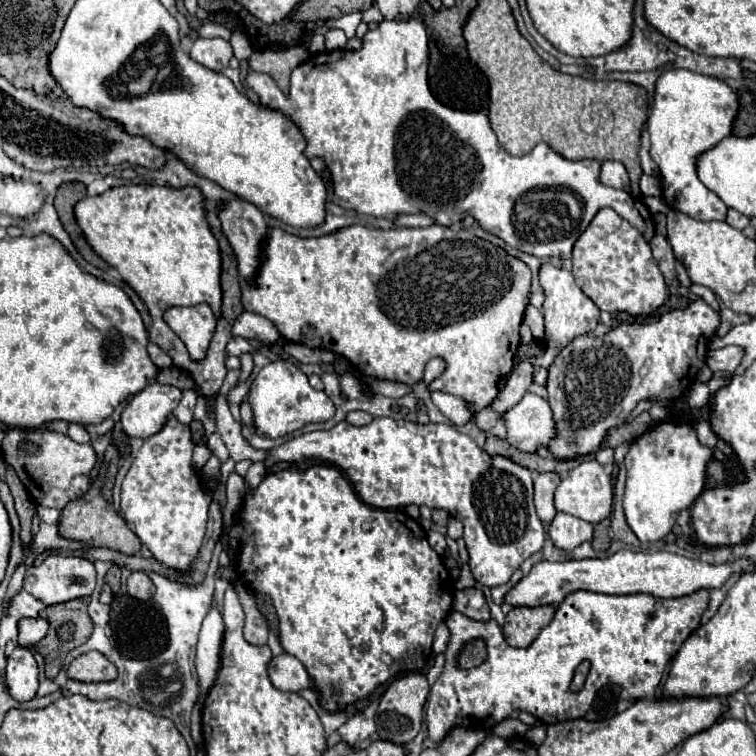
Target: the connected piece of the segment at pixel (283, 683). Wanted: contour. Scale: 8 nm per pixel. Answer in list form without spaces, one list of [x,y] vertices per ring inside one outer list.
[[[289,653],[273,657],[269,675],[271,683],[275,683],[275,687],[281,691],[303,691],[307,687],[313,687],[313,679],[307,673],[305,665]]]

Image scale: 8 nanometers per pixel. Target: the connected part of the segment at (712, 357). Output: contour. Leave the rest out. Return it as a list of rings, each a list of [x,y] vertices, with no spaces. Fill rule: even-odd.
[[[727,345],[727,347],[721,347],[721,349],[715,349],[707,355],[707,365],[711,371],[735,371],[737,365],[741,363],[745,351],[743,347],[737,347],[737,345]]]

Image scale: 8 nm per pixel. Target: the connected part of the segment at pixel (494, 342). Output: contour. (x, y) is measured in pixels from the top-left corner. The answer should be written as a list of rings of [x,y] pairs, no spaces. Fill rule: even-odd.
[[[351,225],[351,227],[339,229],[337,233],[317,237],[317,239],[315,237],[301,239],[301,237],[289,235],[283,229],[275,227],[275,229],[271,229],[269,239],[265,241],[263,253],[265,253],[265,261],[263,261],[263,267],[259,269],[257,279],[253,281],[255,289],[251,289],[249,283],[243,285],[243,307],[247,311],[255,311],[255,313],[271,319],[279,327],[279,333],[286,340],[311,348],[335,351],[335,353],[347,357],[358,371],[367,377],[385,379],[385,381],[399,381],[399,383],[407,383],[407,385],[415,385],[423,379],[423,367],[431,357],[443,357],[447,361],[447,369],[439,379],[435,379],[429,385],[431,392],[443,391],[449,395],[457,395],[473,407],[473,413],[481,411],[483,407],[489,407],[497,399],[497,393],[499,393],[497,383],[501,377],[509,375],[509,371],[513,367],[513,357],[515,357],[519,341],[521,341],[519,327],[521,327],[523,313],[525,313],[525,309],[529,305],[529,297],[531,297],[531,271],[521,259],[507,255],[501,247],[475,237],[467,229],[459,229],[455,233],[451,227],[443,227],[443,225],[431,225],[425,229],[401,227],[401,229],[387,229],[387,231],[385,229],[369,229],[363,225]]]

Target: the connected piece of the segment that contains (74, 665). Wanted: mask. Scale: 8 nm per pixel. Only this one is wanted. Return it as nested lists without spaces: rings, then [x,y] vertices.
[[[89,651],[71,661],[67,675],[75,681],[93,683],[93,681],[111,681],[117,677],[115,665],[99,651]]]

